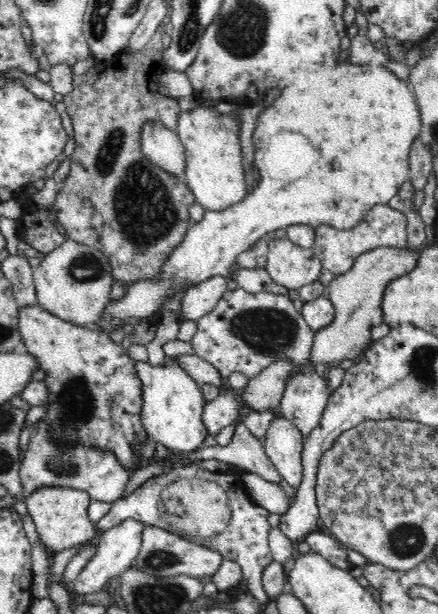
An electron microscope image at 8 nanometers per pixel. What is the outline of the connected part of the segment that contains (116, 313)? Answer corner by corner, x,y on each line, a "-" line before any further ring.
350,62
342,63
342,66
336,66
324,74
312,75
312,82
304,82
302,88
296,88
296,86
288,86
288,88
282,88
282,96
278,97
278,100
270,106
265,108
264,113
259,116
259,120
256,124
256,129
253,135
254,140
254,152
255,160
254,163
258,167
260,173
260,180
255,182
254,189
250,194
247,194
240,203
232,204
230,208
226,210
205,210
203,219
195,224
192,224
183,239
183,242
176,246
170,256
166,258
166,262
162,264
162,270
156,278
150,278
150,280
136,280
134,284
128,284
126,286
125,295
119,301
110,301
106,304
106,310
102,314
102,318
98,322
92,322
87,325
90,329
100,329
100,331
106,331
114,327
122,327
124,320
129,322
137,322
138,319
148,318
154,316
157,310
161,307
161,304
166,300
170,299
171,296
184,287
190,288
194,284
198,284
207,278
212,276
225,276
227,277
230,273
230,267
235,263
236,256
242,254
244,250
248,250
250,246
258,243
258,240
270,232
276,232
280,229
288,229
293,225
308,225
316,229
321,225
328,225
328,227
334,227
338,230
348,231
355,228
362,220
364,216
368,214
370,208
376,206
376,204
389,204
390,200
398,194
400,186
404,182
410,180
408,174
408,156
410,156
410,148
414,144
414,140
417,140
421,136
422,131
422,120
419,105
417,104
414,91
411,84
408,81
400,79
396,73
390,71
390,69
384,67
384,65
376,65
374,63
368,63
365,65
352,64

